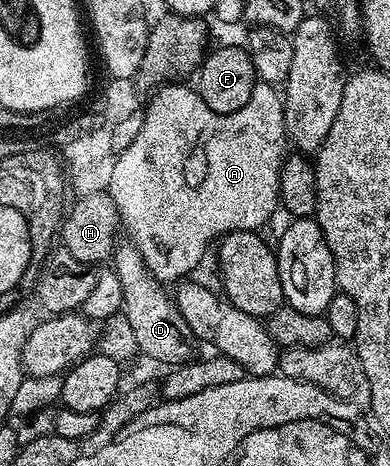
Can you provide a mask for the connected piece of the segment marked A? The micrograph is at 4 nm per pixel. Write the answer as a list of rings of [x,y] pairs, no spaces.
[[[262,81],[256,82],[249,101],[245,101],[245,105],[241,109],[237,109],[237,113],[229,113],[228,115],[213,113],[213,109],[209,109],[209,105],[205,105],[205,101],[198,93],[191,93],[191,95],[155,95],[152,97],[147,111],[142,112],[143,124],[137,133],[137,137],[133,137],[133,145],[129,145],[129,149],[125,149],[116,157],[109,194],[116,205],[116,209],[119,210],[122,226],[124,228],[127,226],[127,231],[131,234],[128,235],[130,242],[134,243],[135,248],[141,253],[141,257],[153,278],[158,279],[164,285],[186,280],[190,276],[187,274],[202,261],[203,254],[206,253],[207,246],[211,242],[214,244],[231,231],[258,232],[262,229],[261,227],[270,221],[275,207],[277,211],[281,203],[279,197],[279,171],[283,168],[285,152],[289,147],[283,110],[284,96],[272,84]]]

